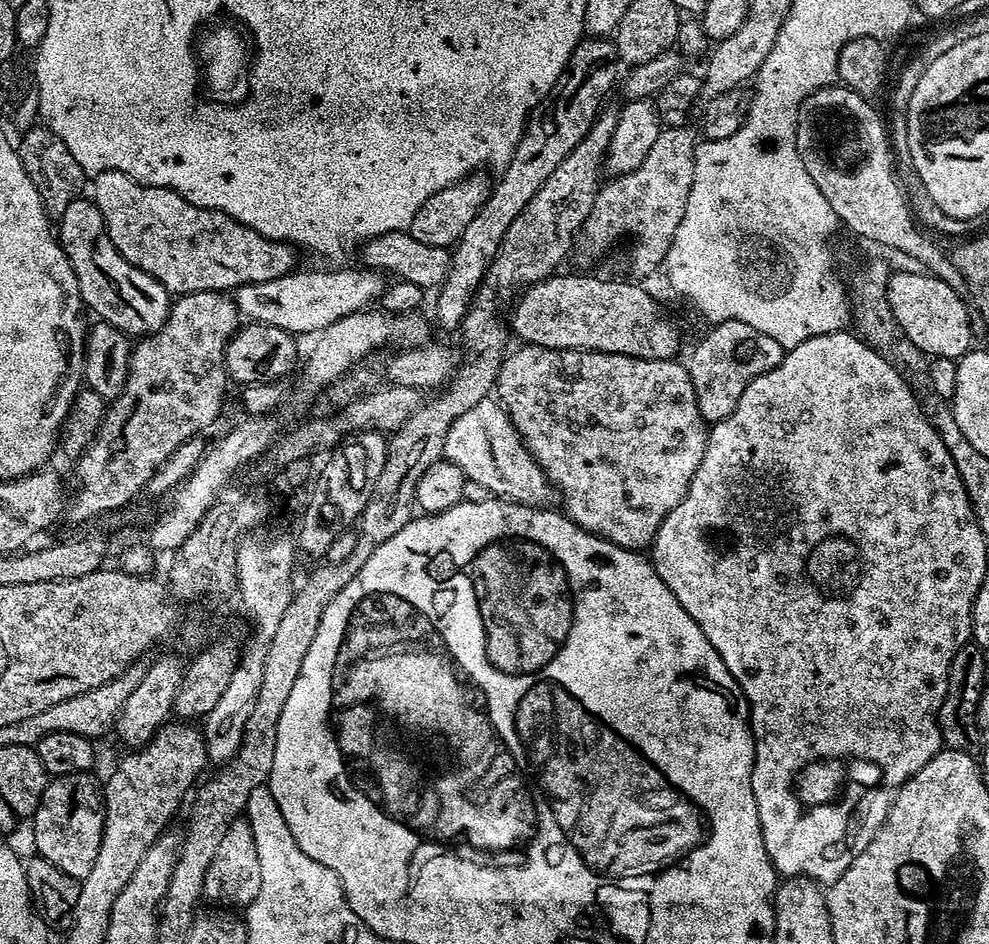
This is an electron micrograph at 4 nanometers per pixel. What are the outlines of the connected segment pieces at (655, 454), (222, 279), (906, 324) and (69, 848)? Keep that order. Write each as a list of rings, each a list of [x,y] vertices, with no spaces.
[[[537,344],[520,346],[520,349],[518,349],[517,352],[510,352],[511,351],[503,357],[500,371],[496,374],[496,386],[494,392],[504,411],[507,412],[508,417],[512,419],[512,425],[514,425],[518,430],[518,434],[523,438],[524,445],[528,447],[530,454],[536,460],[537,466],[543,470],[545,476],[548,478],[549,484],[551,484],[553,489],[558,493],[559,499],[560,496],[564,499],[564,505],[562,505],[564,515],[567,516],[569,520],[573,520],[578,527],[585,528],[585,530],[587,530],[587,532],[591,532],[593,536],[600,536],[603,540],[610,541],[611,544],[617,544],[623,548],[630,548],[633,550],[647,549],[649,545],[651,545],[652,541],[656,539],[658,530],[662,526],[664,519],[666,519],[670,514],[670,510],[674,510],[674,506],[678,506],[678,502],[682,502],[682,498],[686,498],[690,482],[694,478],[694,474],[702,462],[702,454],[706,454],[706,442],[708,441],[710,428],[698,410],[698,402],[696,401],[696,395],[694,394],[694,386],[690,382],[690,374],[688,373],[687,367],[685,367],[683,363],[676,364],[677,361],[675,359],[643,360],[637,356],[623,356],[617,352],[585,352],[582,348],[543,348]]]
[[[118,170],[97,172],[93,180],[96,181],[92,184],[90,196],[96,201],[98,210],[102,210],[110,242],[114,242],[118,254],[122,254],[126,262],[138,266],[146,274],[153,276],[169,294],[227,293],[229,290],[242,287],[243,284],[270,282],[270,278],[282,278],[297,267],[298,252],[291,243],[266,238],[253,228],[247,228],[242,222],[230,218],[225,212],[194,206],[174,190],[140,184]]]
[[[916,270],[920,272],[896,272],[893,271],[888,278],[888,301],[890,302],[890,310],[894,314],[894,318],[898,322],[898,326],[906,334],[906,338],[910,338],[910,342],[914,342],[914,346],[918,346],[924,352],[924,355],[931,358],[933,356],[941,356],[942,358],[950,358],[956,360],[964,355],[973,347],[972,344],[972,324],[968,321],[968,308],[964,305],[964,296],[961,293],[955,292],[950,286],[946,286],[946,282],[942,282],[936,276],[929,274],[924,270]]]
[[[92,772],[51,777],[36,815],[30,820],[32,836],[36,839],[35,851],[78,881],[94,870],[94,858],[98,858],[104,833],[104,790],[101,781],[94,777]]]

